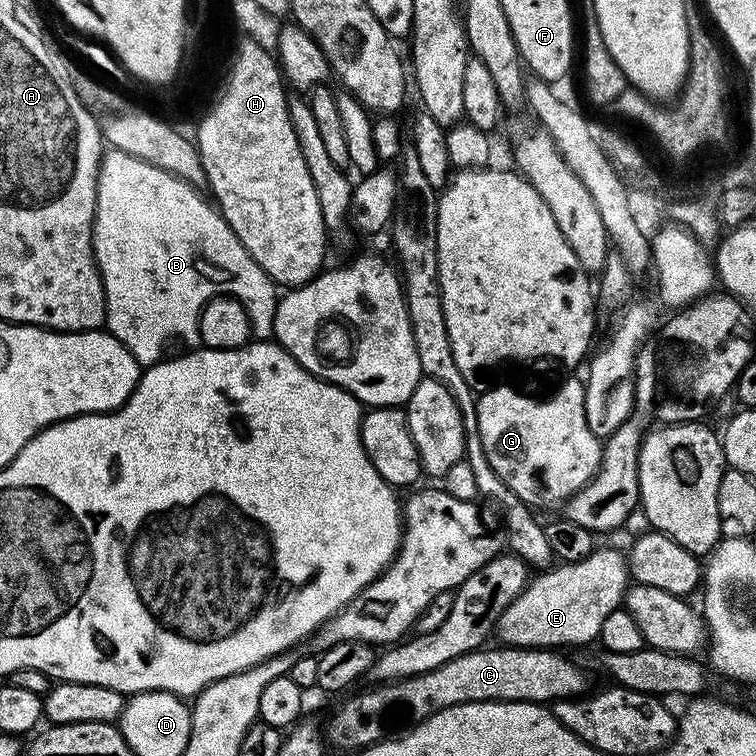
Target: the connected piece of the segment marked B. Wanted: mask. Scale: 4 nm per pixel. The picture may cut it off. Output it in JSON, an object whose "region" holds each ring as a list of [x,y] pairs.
{"region":[[[108,150],[103,153],[96,174],[96,208],[92,213],[90,229],[92,258],[96,261],[100,285],[104,288],[106,330],[118,338],[126,350],[130,350],[136,363],[141,366],[155,364],[161,359],[160,347],[164,340],[172,340],[175,336],[194,339],[196,327],[200,324],[200,307],[211,296],[225,294],[237,300],[244,307],[251,331],[257,337],[273,335],[277,285],[265,274],[262,266],[254,262],[246,246],[242,246],[219,211],[200,197],[200,190],[188,181],[179,180],[174,174],[125,152]]]}

